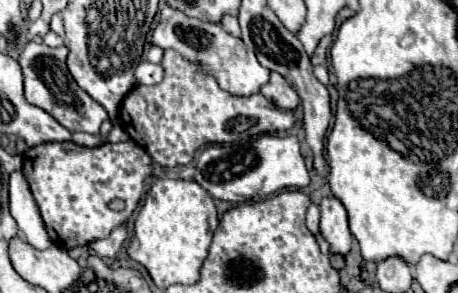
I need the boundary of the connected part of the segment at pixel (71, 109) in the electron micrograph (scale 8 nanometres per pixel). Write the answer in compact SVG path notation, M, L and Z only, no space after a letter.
M30 41L18 59L24 73L24 95L28 103L50 113L68 131L84 131L96 135L100 123L108 119L108 113L100 103L96 103L88 93L84 93L84 89L76 85L74 77L68 73L66 57L68 49L64 45L52 49L42 41Z

